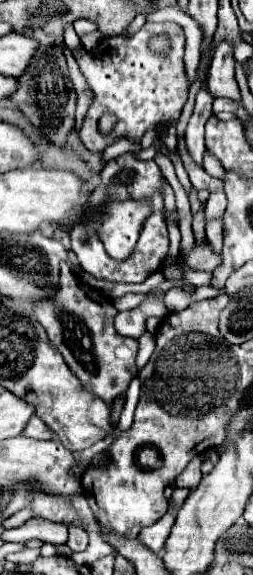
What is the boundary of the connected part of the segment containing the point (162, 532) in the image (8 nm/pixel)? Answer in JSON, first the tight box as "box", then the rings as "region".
{"box":[138,513,174,555],"region":[[[166,513],[160,521],[156,521],[156,525],[144,527],[138,535],[138,541],[144,541],[144,545],[148,545],[148,549],[152,549],[156,555],[160,555],[172,525],[174,525],[174,515]]]}

